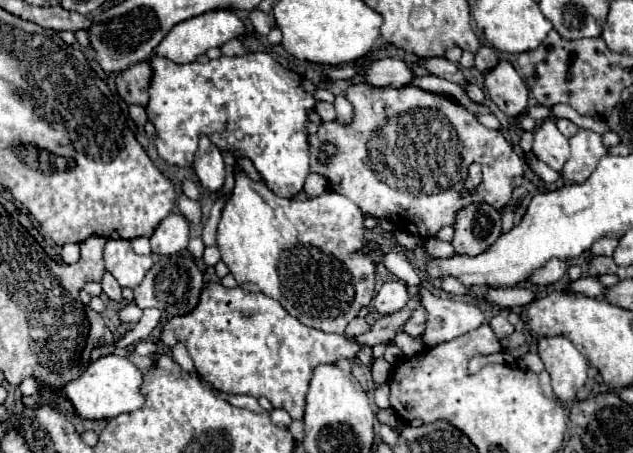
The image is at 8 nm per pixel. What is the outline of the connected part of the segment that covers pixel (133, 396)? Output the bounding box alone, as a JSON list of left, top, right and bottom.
[19,355,145,421]

